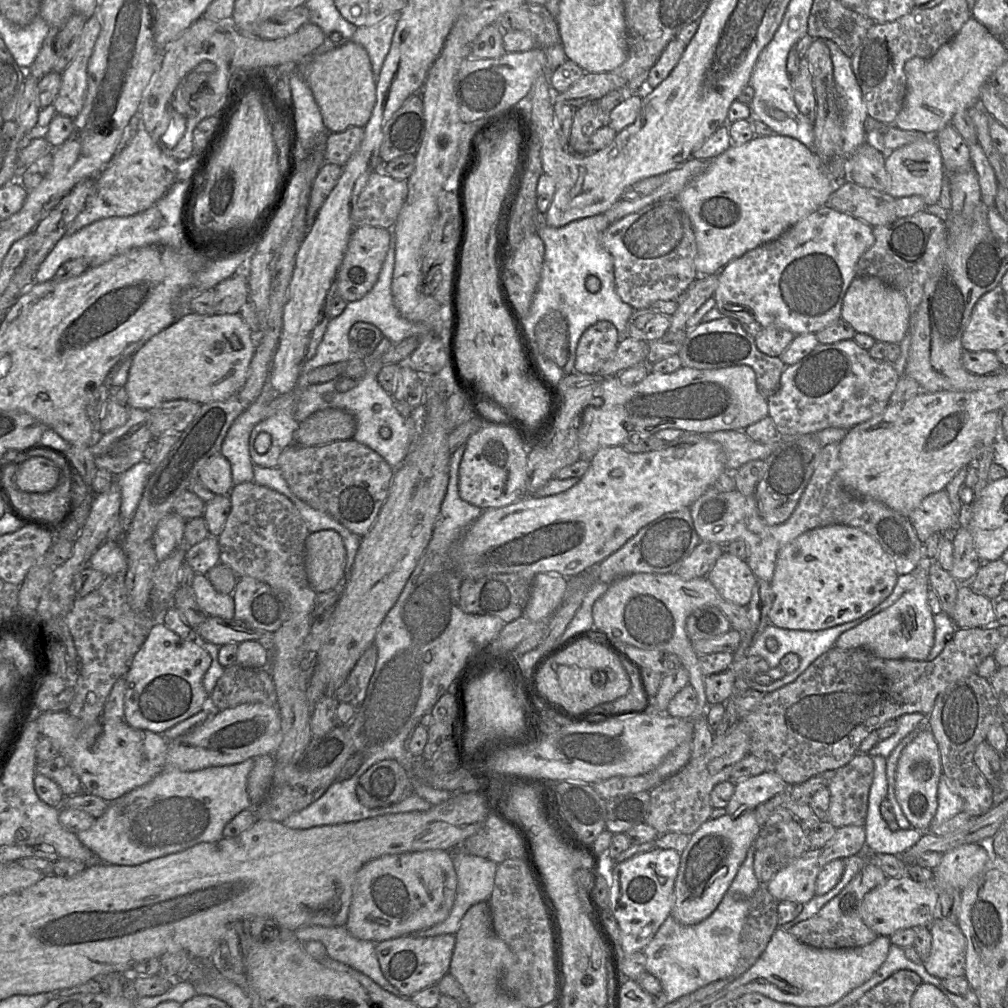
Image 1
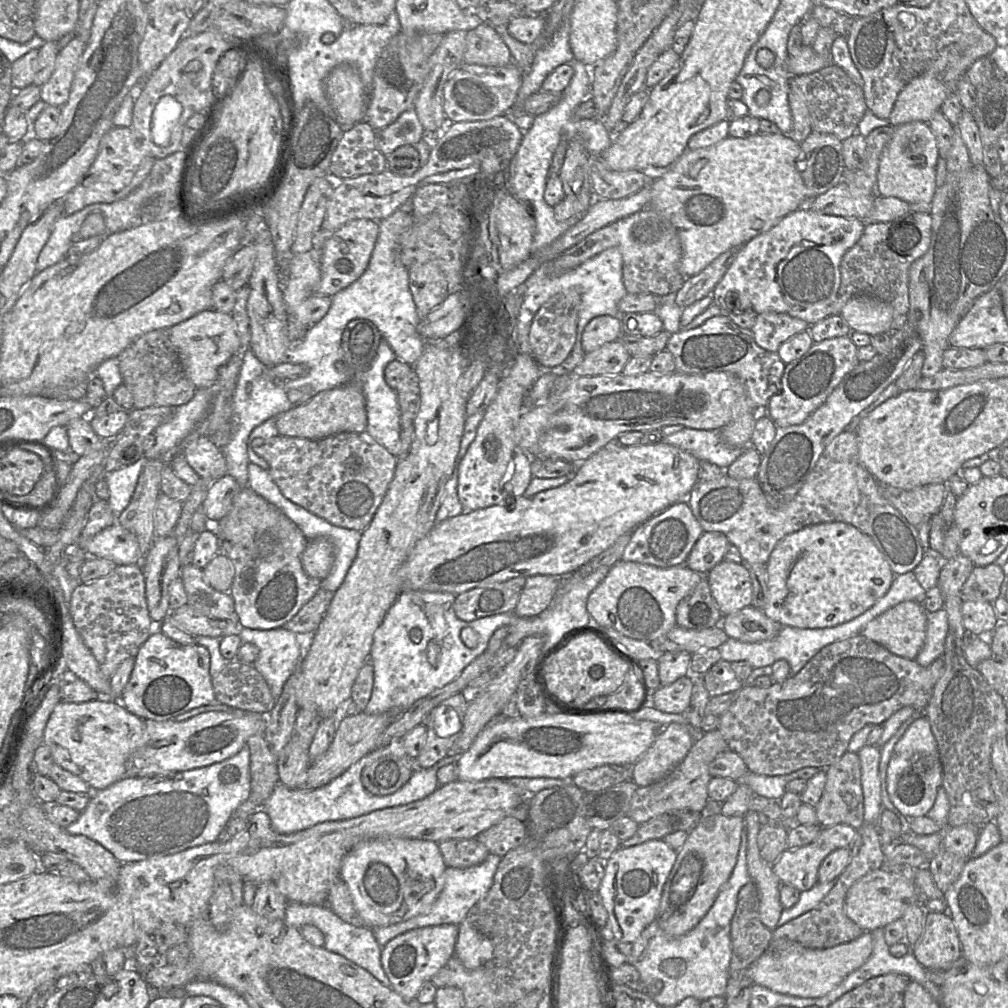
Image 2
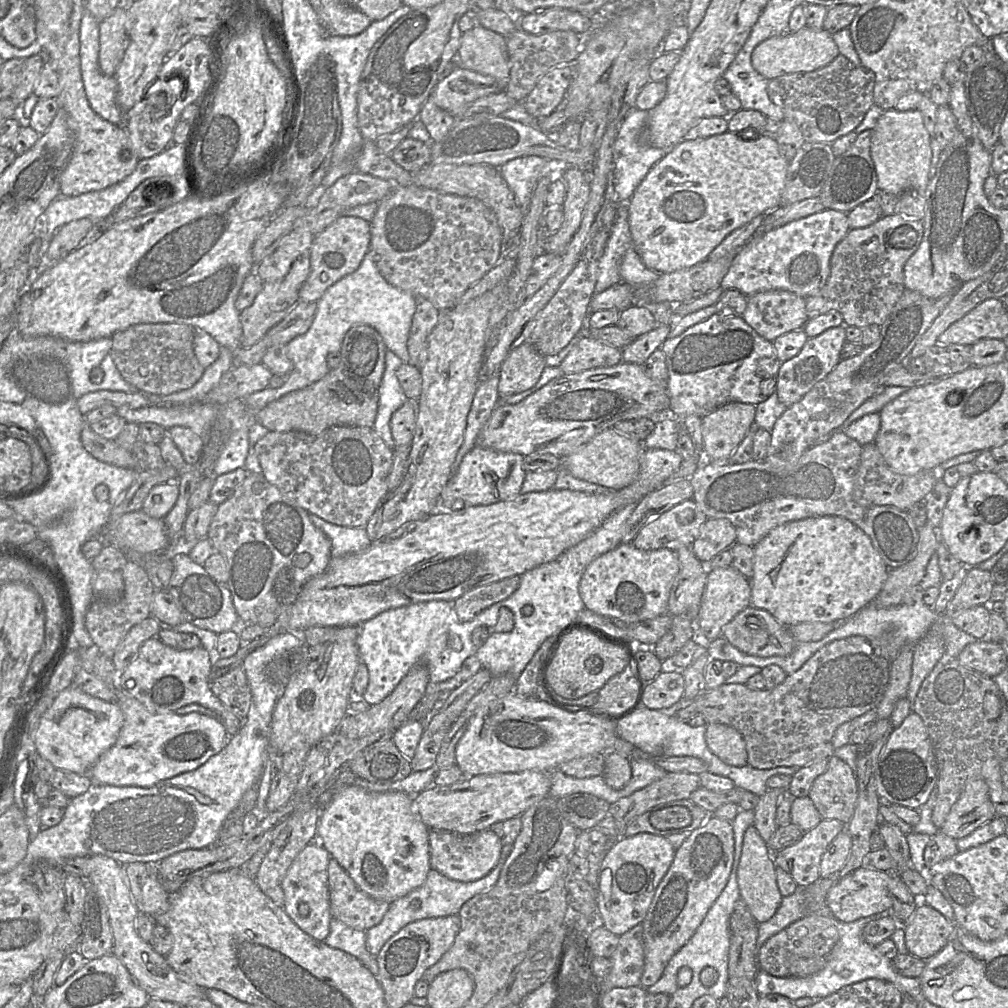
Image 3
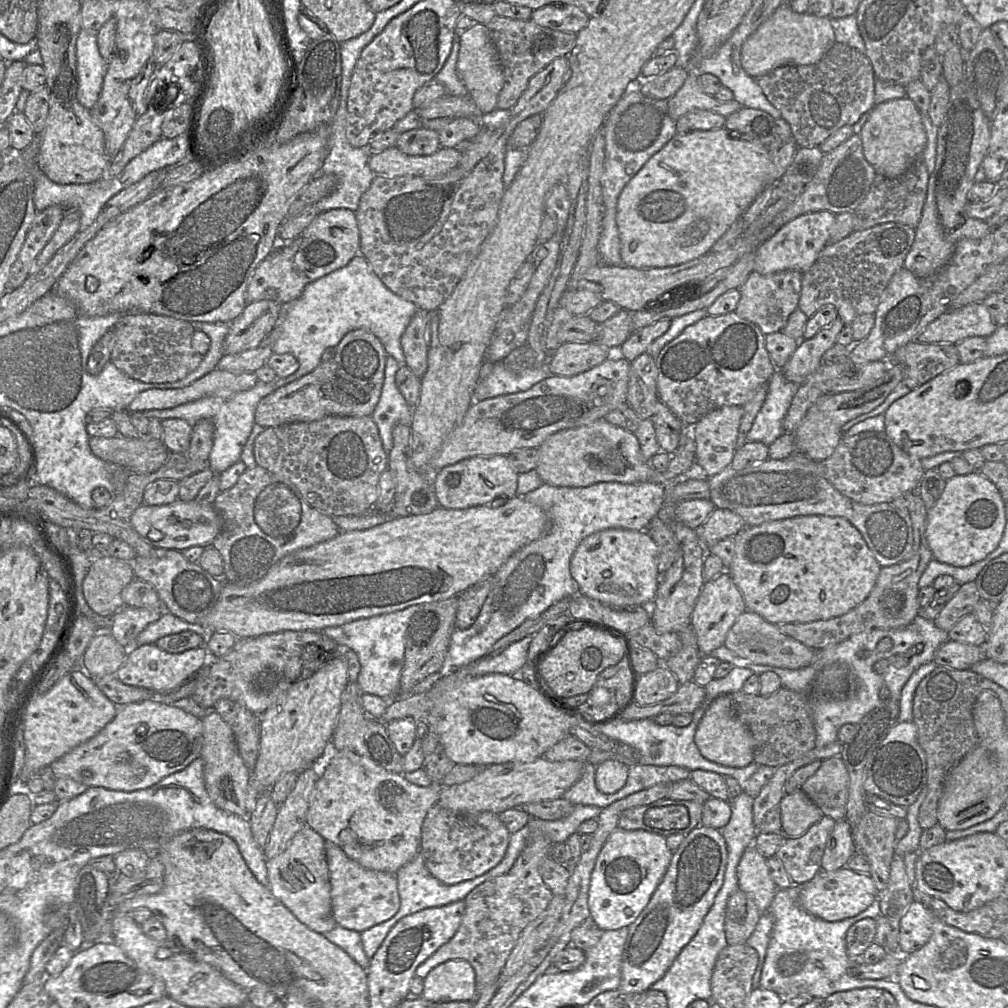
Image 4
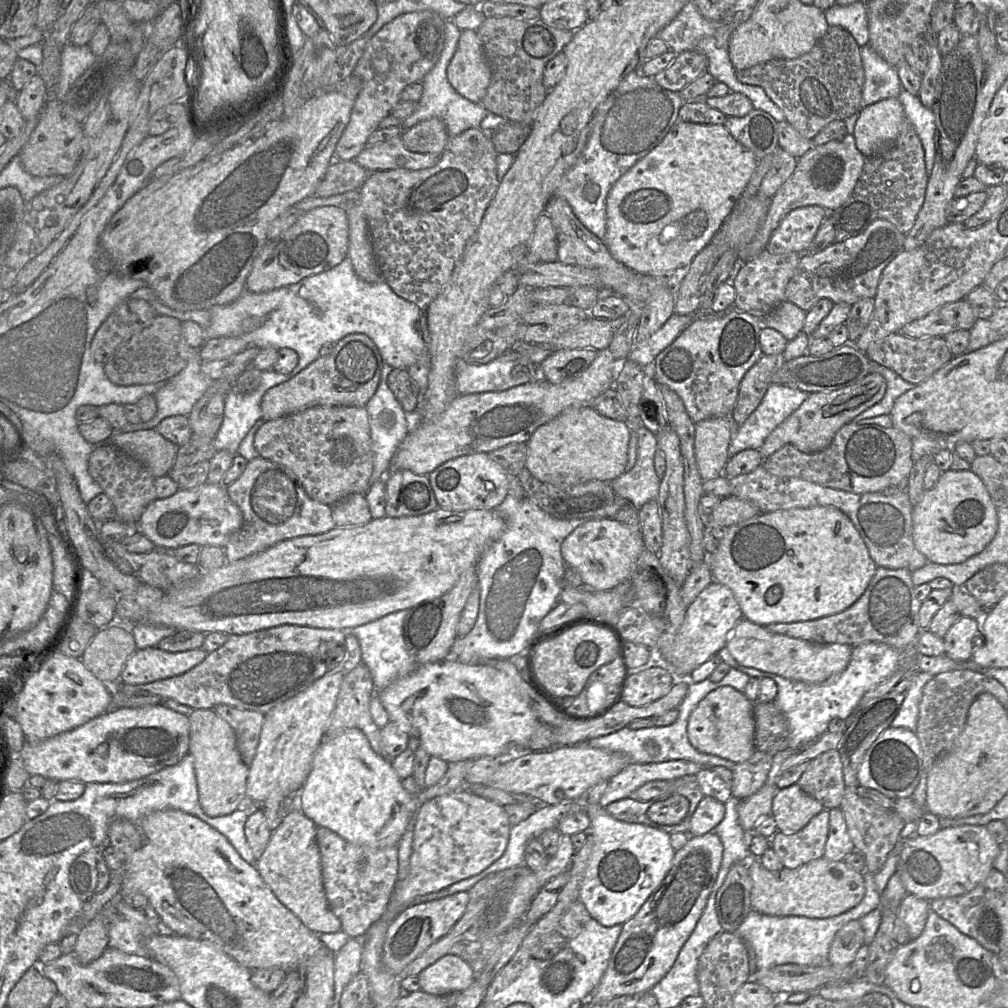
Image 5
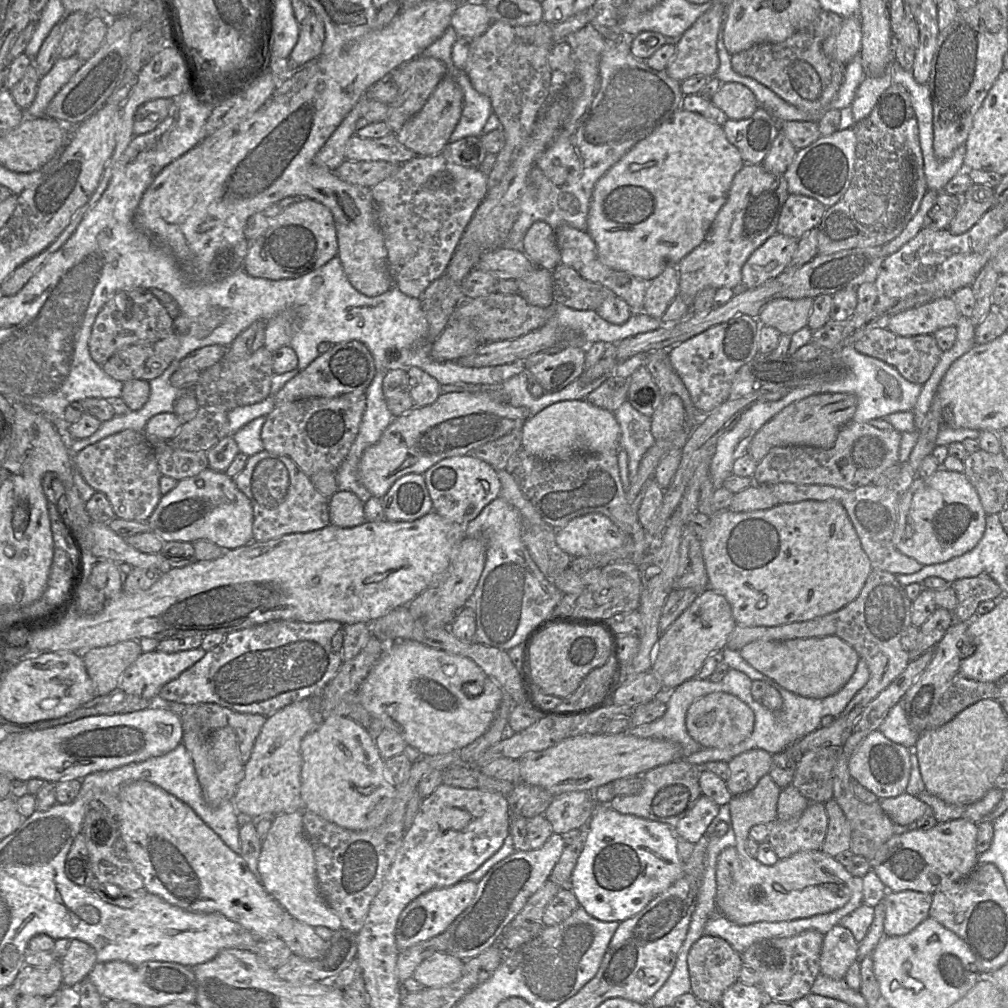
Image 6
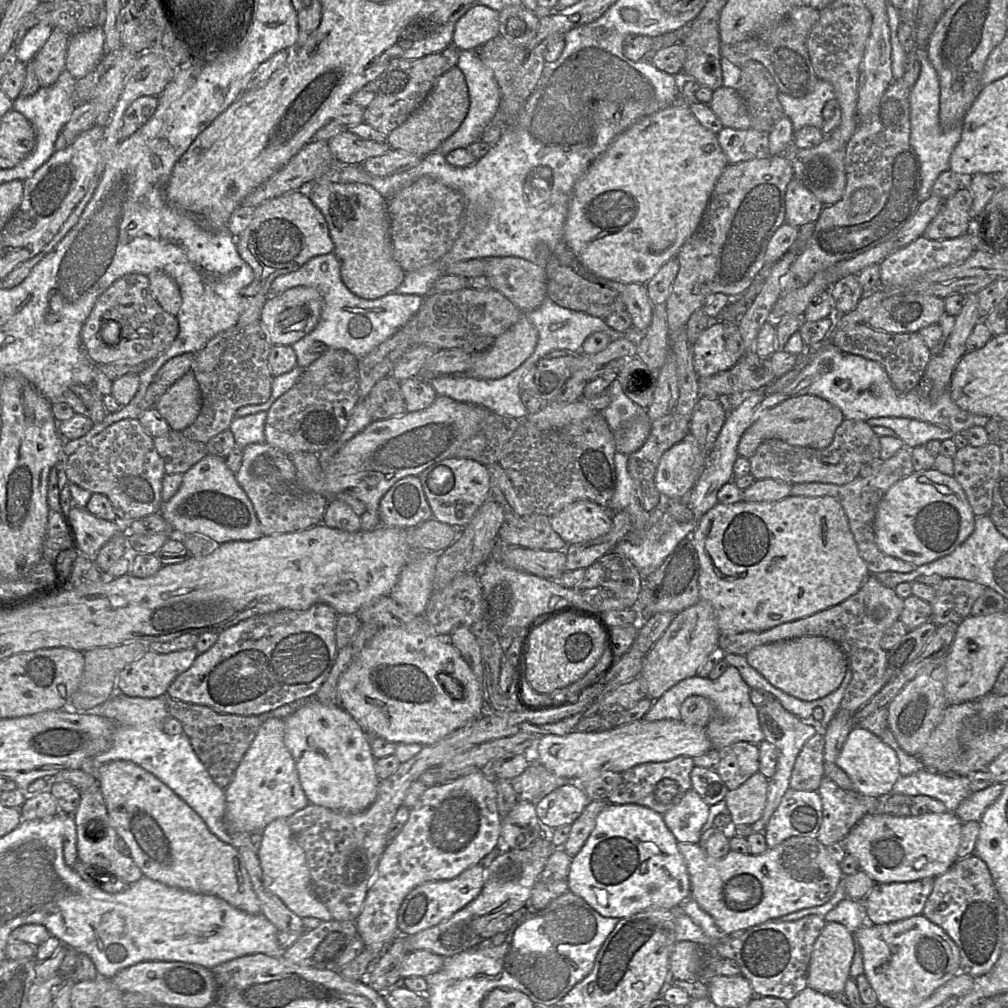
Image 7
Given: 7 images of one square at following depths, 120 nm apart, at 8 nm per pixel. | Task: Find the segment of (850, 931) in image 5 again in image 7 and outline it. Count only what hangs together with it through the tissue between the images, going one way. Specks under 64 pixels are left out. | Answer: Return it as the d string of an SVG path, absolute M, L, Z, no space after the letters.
M826 923L813 946L808 969L808 987L830 996L842 995L846 982L850 978L854 954L854 935L840 923Z

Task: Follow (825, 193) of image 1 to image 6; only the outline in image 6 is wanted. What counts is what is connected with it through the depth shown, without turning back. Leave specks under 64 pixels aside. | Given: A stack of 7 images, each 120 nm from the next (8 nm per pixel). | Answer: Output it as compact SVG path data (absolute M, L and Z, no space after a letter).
M679 109L654 133L630 149L597 181L590 203L586 231L596 244L599 260L612 269L628 272L646 283L658 277L667 266L677 266L686 255L704 241L716 215L727 200L735 175L744 164L739 150L727 139L723 126L707 120L698 113Z

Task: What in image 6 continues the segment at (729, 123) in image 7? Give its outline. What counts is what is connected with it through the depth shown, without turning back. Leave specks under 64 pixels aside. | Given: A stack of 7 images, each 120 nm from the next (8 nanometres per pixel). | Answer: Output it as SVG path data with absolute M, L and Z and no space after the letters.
M724 83L711 99L730 120L744 120L759 108L755 95L739 83Z

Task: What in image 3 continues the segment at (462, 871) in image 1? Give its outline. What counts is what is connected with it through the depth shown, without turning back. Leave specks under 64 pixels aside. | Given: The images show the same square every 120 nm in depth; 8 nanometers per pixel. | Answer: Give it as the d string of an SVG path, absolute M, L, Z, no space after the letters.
M513 844L503 846L496 866L486 876L471 882L452 880L431 868L425 882L420 887L390 903L390 907L381 922L366 931L366 944L369 952L377 956L386 942L409 923L426 918L459 914L464 903L475 895L489 890L497 883L502 867L512 848Z

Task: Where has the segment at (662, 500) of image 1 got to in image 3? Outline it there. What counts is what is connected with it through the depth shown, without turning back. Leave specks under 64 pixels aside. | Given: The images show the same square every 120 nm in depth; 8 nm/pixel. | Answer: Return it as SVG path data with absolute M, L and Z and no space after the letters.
M643 448L641 454L640 471L637 478L630 485L619 490L611 490L609 492L601 494L591 494L568 489L557 490L552 488L551 490L543 492L519 494L515 499L509 501L501 501L490 505L472 506L467 508L461 514L430 514L420 519L419 521L404 524L386 538L383 538L376 542L371 542L370 546L361 552L340 557L331 557L325 570L321 574L311 578L308 582L306 582L299 595L297 596L295 602L280 613L277 621L281 624L283 623L284 626L287 627L291 632L303 632L304 630L311 627L342 627L361 625L386 610L432 600L453 602L465 594L467 591L474 588L488 585L505 578L521 576L523 573L536 568L541 564L556 559L564 551L587 538L604 522L607 517L609 517L616 510L626 505L637 503L649 493L661 488L662 486L665 486L666 481L679 469L682 462L683 458L675 451Z

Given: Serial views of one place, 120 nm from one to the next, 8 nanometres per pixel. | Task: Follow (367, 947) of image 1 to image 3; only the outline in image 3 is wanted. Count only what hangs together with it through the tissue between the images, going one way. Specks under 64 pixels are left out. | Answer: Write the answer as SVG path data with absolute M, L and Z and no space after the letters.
M336 918L330 921L330 933L324 940L330 947L340 949L356 957L375 976L379 967L376 956L369 952L366 944L366 931L349 927Z

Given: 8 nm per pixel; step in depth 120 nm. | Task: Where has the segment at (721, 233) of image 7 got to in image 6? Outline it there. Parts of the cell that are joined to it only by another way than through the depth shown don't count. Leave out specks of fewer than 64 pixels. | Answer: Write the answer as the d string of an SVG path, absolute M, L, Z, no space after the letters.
M745 163L735 175L727 200L716 215L704 241L677 264L679 274L678 296L688 304L692 304L697 294L707 287L715 289L726 287L735 291L742 289L742 267L757 248L777 233L779 217L788 196L788 185L784 175L768 172L762 164Z

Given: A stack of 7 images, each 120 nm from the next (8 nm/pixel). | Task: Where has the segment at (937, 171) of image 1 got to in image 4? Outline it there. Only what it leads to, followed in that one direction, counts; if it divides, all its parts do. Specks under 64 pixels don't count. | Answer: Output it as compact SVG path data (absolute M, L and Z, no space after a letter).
M908 97L874 105L859 134L865 159L877 174L887 178L900 176L913 162L920 159L927 142L921 114Z

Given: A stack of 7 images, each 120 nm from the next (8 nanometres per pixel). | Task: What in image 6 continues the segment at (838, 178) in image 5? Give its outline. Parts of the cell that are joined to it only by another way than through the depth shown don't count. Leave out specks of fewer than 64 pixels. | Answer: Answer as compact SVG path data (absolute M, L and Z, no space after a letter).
M851 128L821 136L810 146L797 150L793 162L783 174L789 194L816 199L825 207L835 205L847 191L854 171L856 136Z

